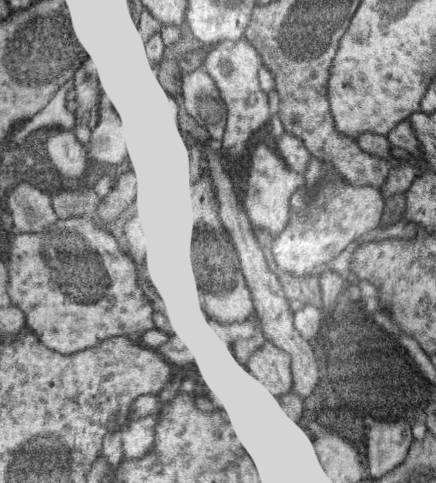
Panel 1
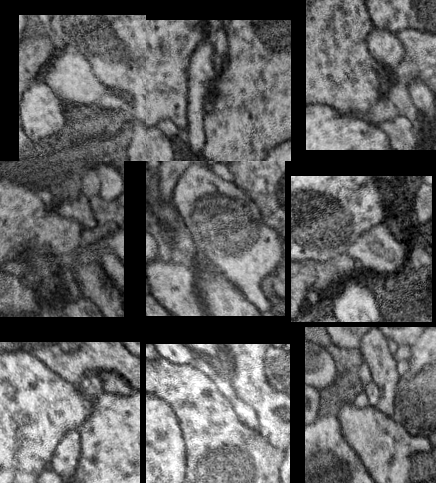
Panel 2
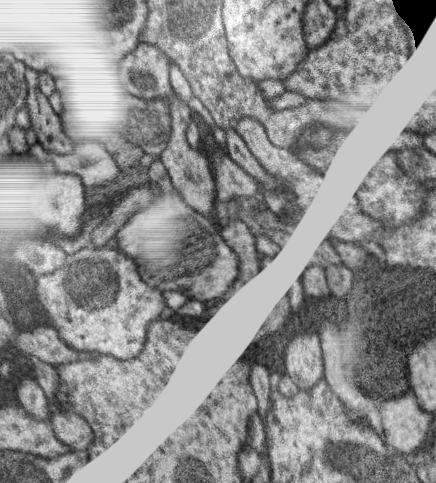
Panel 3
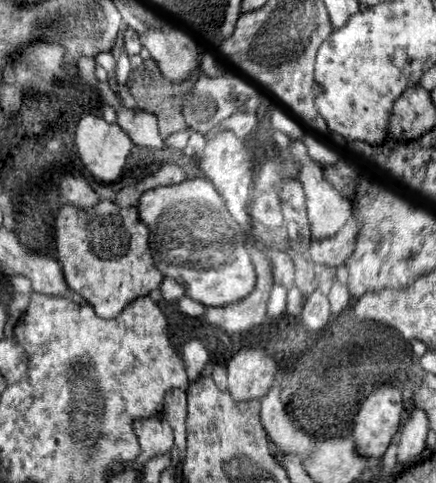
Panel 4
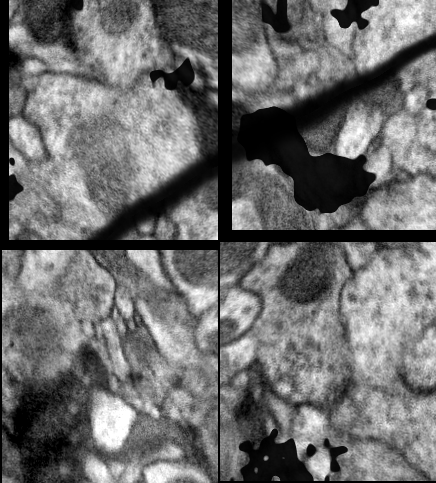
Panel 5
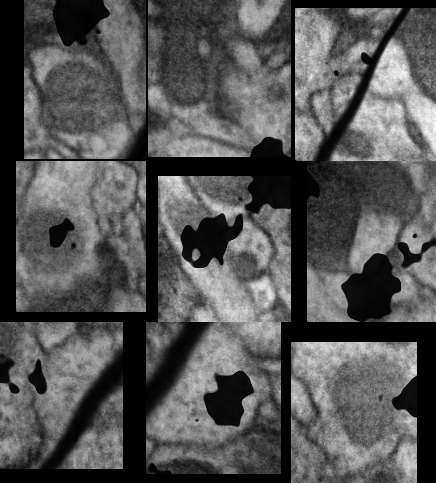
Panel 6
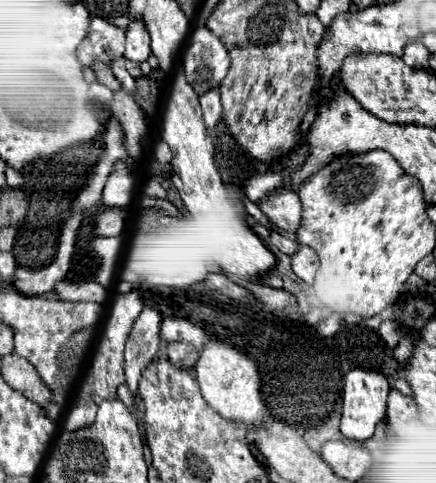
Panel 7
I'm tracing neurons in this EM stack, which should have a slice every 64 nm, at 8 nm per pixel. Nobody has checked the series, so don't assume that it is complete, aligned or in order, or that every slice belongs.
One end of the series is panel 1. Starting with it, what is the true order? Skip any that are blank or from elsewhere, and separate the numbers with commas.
1, 2, 3, 4, 5, 6, 7

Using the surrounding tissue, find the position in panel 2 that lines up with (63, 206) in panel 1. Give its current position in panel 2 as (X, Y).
(347, 268)

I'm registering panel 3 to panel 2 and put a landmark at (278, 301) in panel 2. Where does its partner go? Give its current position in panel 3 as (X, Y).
(144, 178)

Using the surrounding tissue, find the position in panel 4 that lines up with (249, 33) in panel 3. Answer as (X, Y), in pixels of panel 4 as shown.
(339, 87)

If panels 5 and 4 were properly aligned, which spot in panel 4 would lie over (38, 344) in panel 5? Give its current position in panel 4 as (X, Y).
(29, 76)

